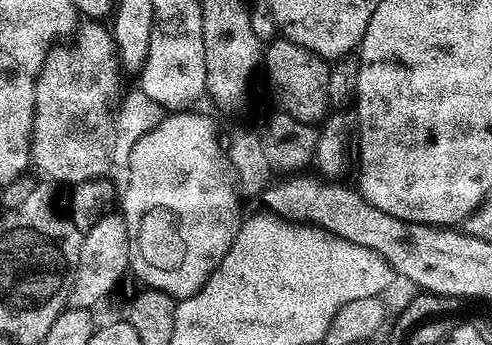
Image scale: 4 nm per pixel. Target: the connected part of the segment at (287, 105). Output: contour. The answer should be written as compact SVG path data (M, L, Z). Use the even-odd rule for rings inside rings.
M283 38L274 39L262 52L262 68L263 71L268 71L268 88L276 99L275 107L287 116L293 116L307 124L323 121L330 112L329 67L329 61L324 57L298 46L298 42Z

